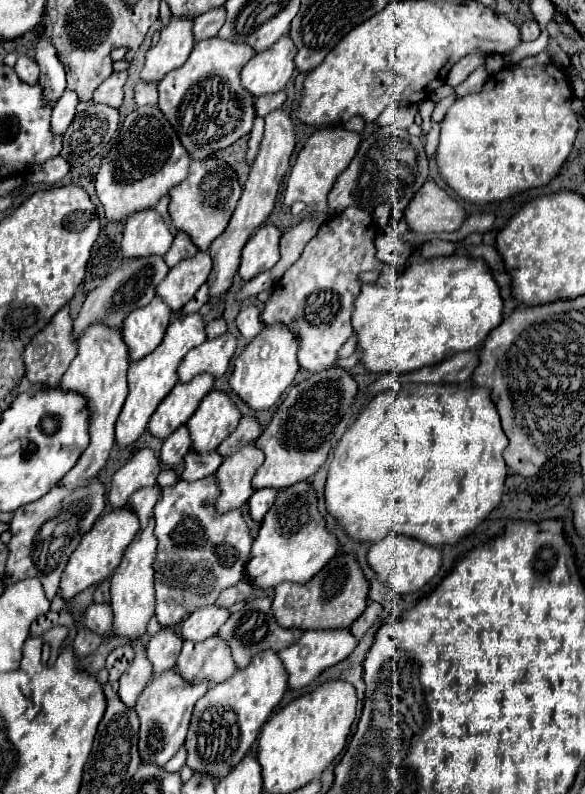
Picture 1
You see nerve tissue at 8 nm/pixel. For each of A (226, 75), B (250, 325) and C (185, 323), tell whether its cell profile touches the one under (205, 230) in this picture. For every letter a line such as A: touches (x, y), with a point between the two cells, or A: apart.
A: touches (205, 159)
B: apart
C: apart

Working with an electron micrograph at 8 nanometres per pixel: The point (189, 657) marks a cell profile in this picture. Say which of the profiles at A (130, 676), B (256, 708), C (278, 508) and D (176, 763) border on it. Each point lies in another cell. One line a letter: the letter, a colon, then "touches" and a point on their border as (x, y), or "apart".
A: apart
B: touches (226, 679)
C: apart
D: apart

